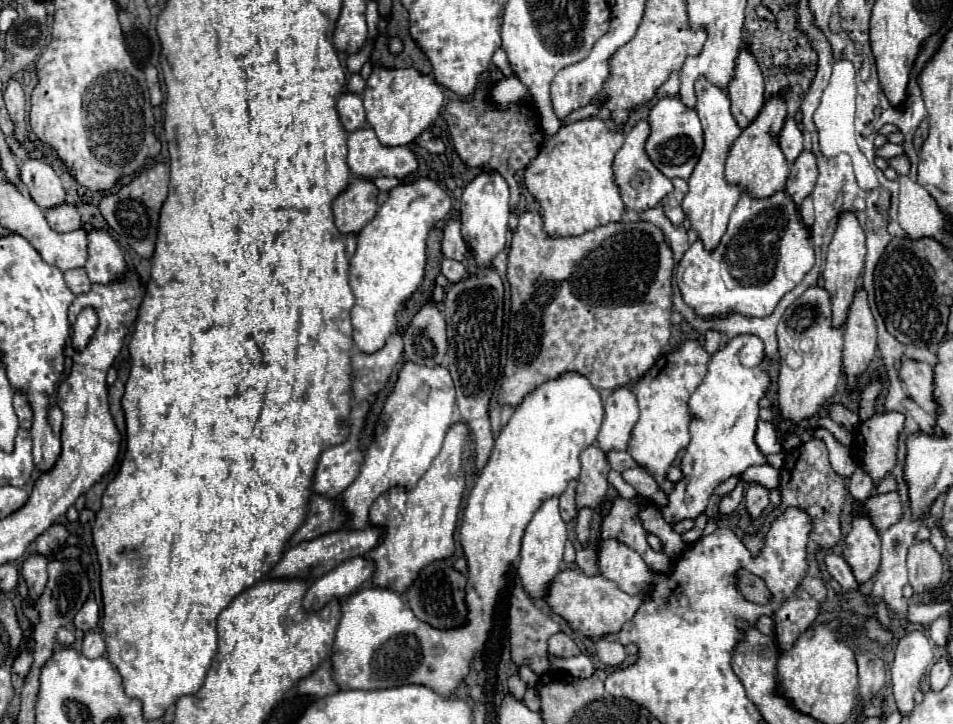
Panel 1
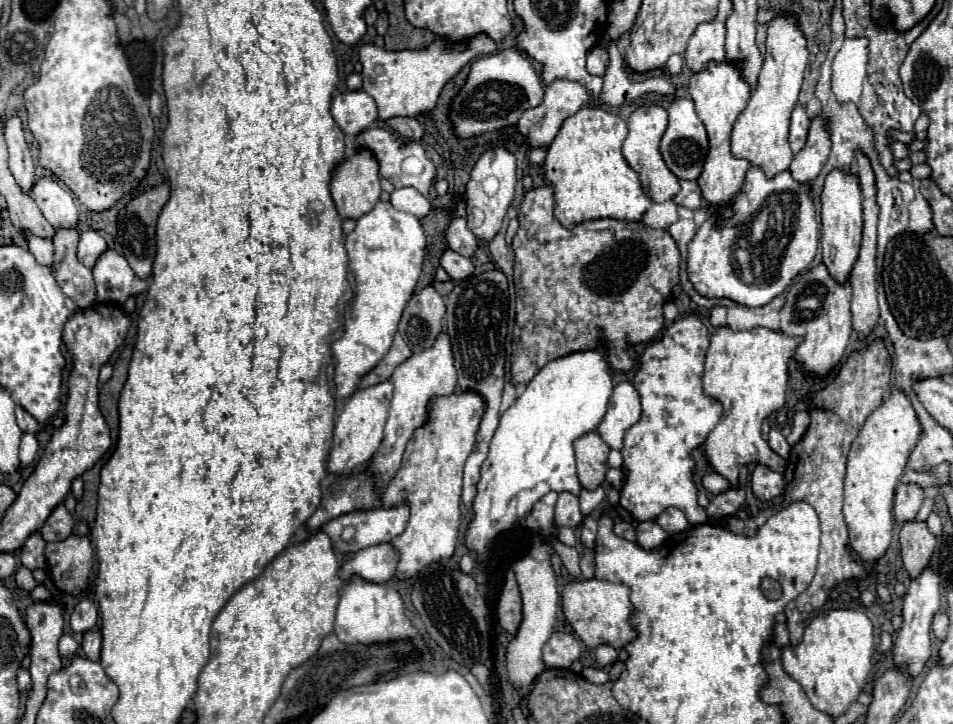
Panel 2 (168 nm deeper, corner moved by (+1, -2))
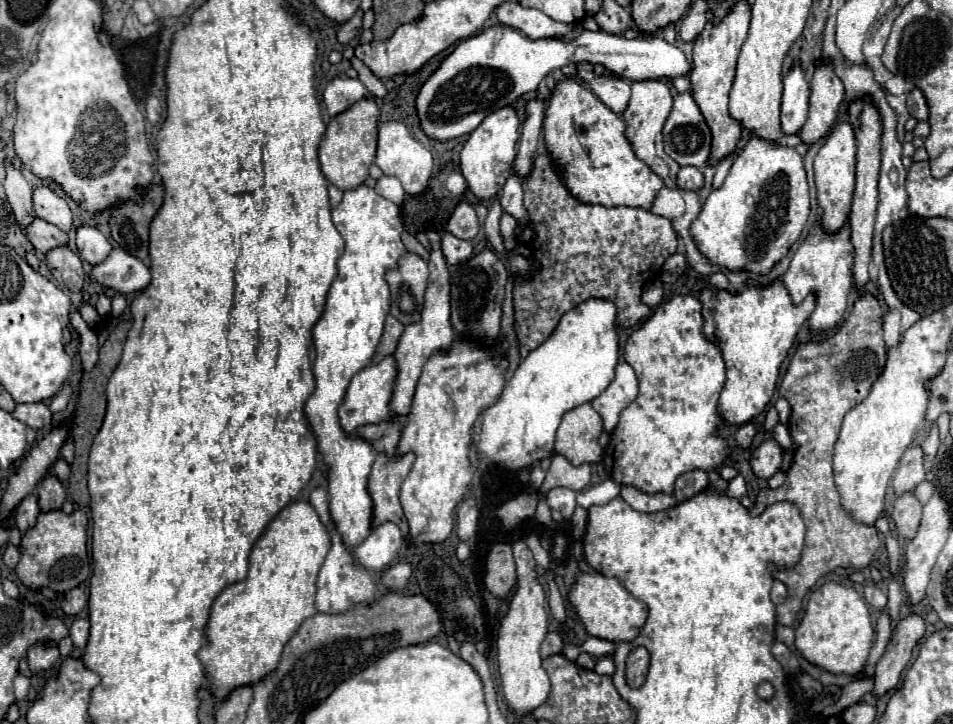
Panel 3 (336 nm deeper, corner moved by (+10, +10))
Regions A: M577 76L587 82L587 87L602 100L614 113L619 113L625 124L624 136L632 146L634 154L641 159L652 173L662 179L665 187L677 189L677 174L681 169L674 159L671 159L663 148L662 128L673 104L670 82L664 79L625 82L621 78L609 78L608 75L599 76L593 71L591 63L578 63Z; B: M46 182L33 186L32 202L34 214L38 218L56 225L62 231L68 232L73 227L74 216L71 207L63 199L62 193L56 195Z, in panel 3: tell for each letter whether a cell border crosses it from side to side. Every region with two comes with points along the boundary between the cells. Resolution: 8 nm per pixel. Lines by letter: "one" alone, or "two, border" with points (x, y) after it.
A: two, border (630, 84), (629, 99), (619, 114)
B: one

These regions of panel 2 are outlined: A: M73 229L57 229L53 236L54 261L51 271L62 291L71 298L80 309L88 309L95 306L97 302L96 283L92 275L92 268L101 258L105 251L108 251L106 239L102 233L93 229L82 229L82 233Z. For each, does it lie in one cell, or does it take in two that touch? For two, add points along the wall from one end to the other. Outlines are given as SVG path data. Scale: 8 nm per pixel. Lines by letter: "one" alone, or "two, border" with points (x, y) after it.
A: two, border (80, 234), (78, 236), (76, 255), (91, 269)

